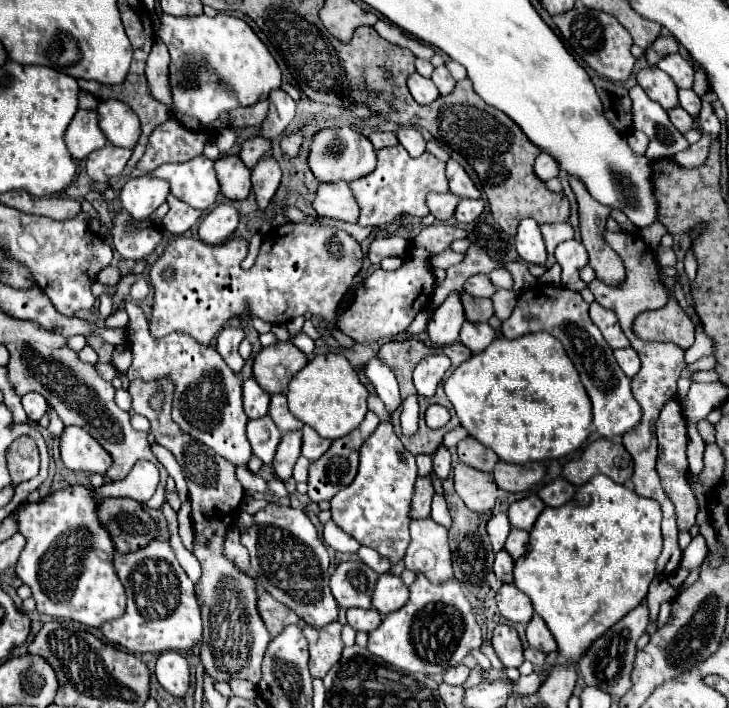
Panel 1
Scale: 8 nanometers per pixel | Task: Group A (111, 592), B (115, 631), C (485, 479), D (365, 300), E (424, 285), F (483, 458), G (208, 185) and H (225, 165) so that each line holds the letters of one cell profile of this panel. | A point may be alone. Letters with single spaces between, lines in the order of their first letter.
A
B
C
D E
F
G
H

